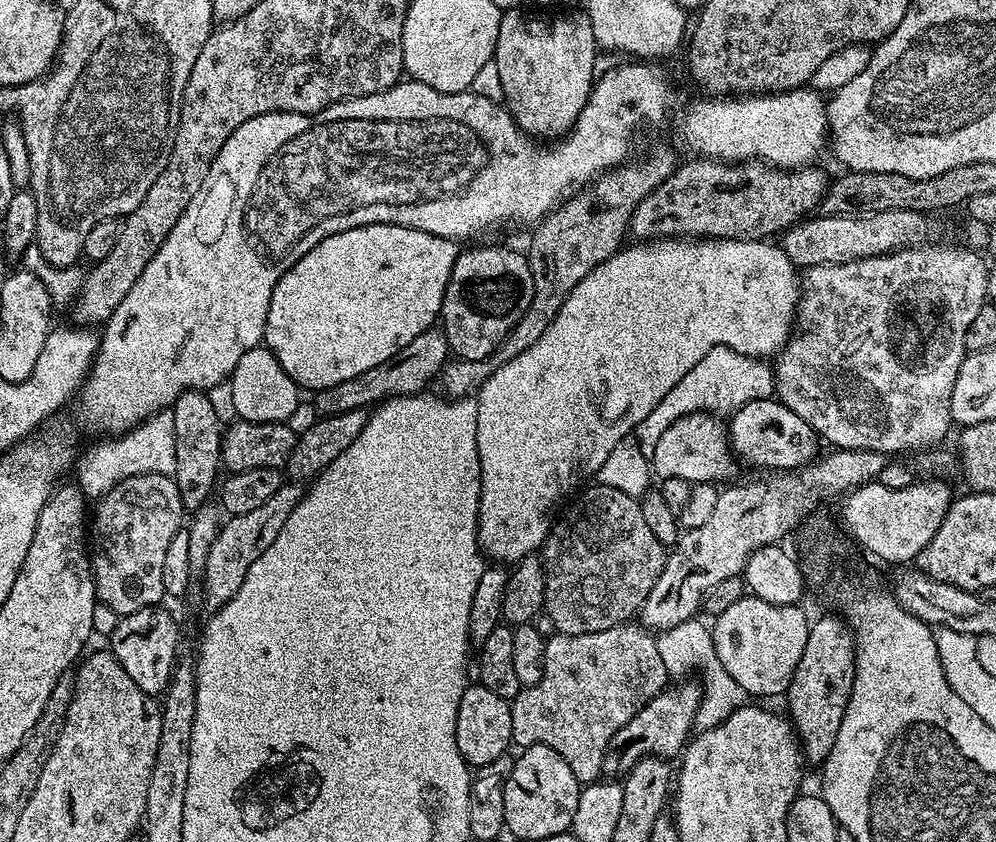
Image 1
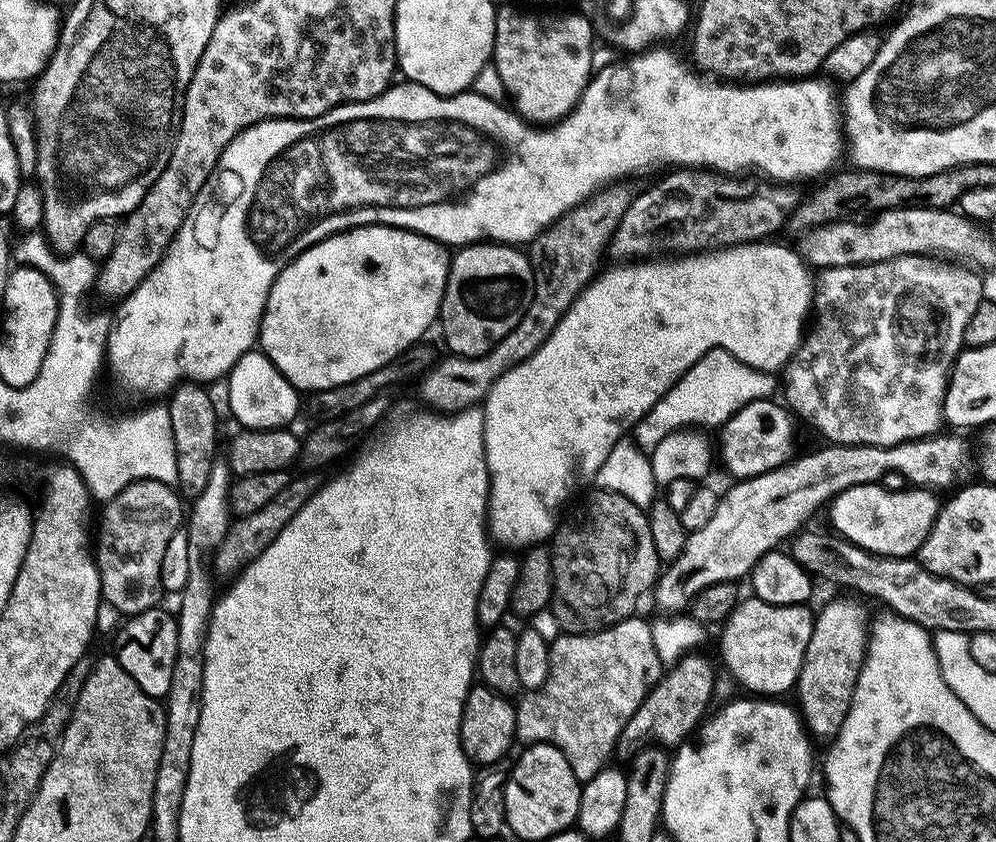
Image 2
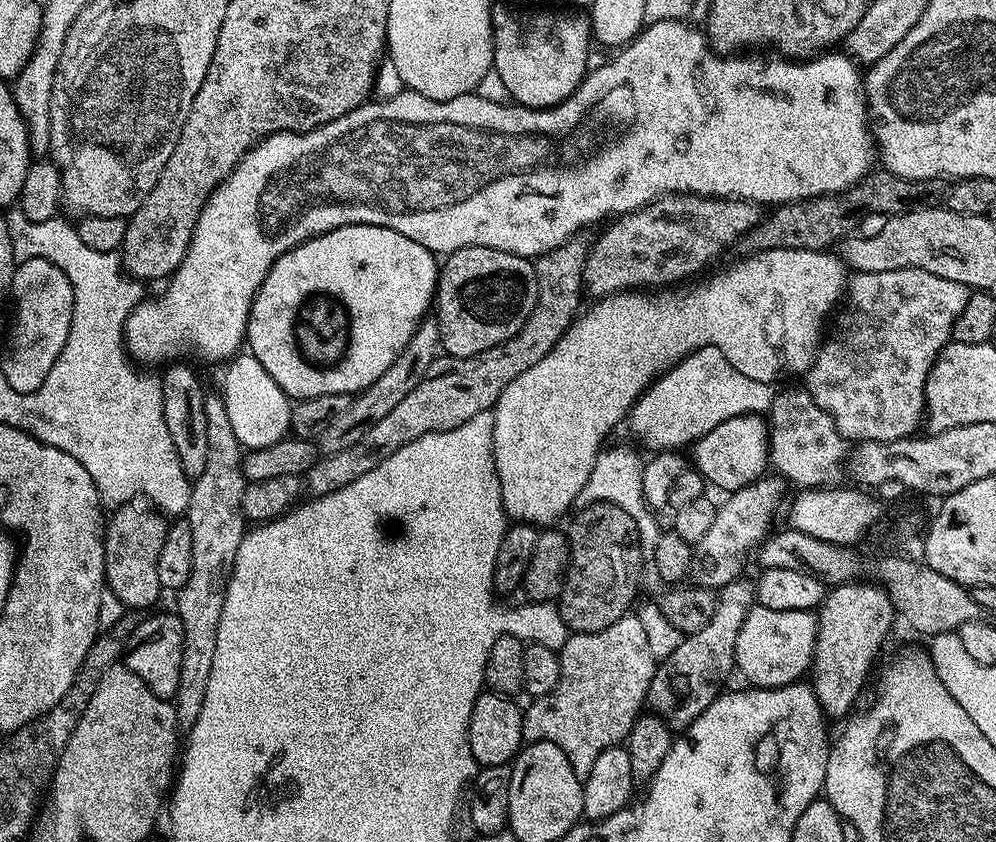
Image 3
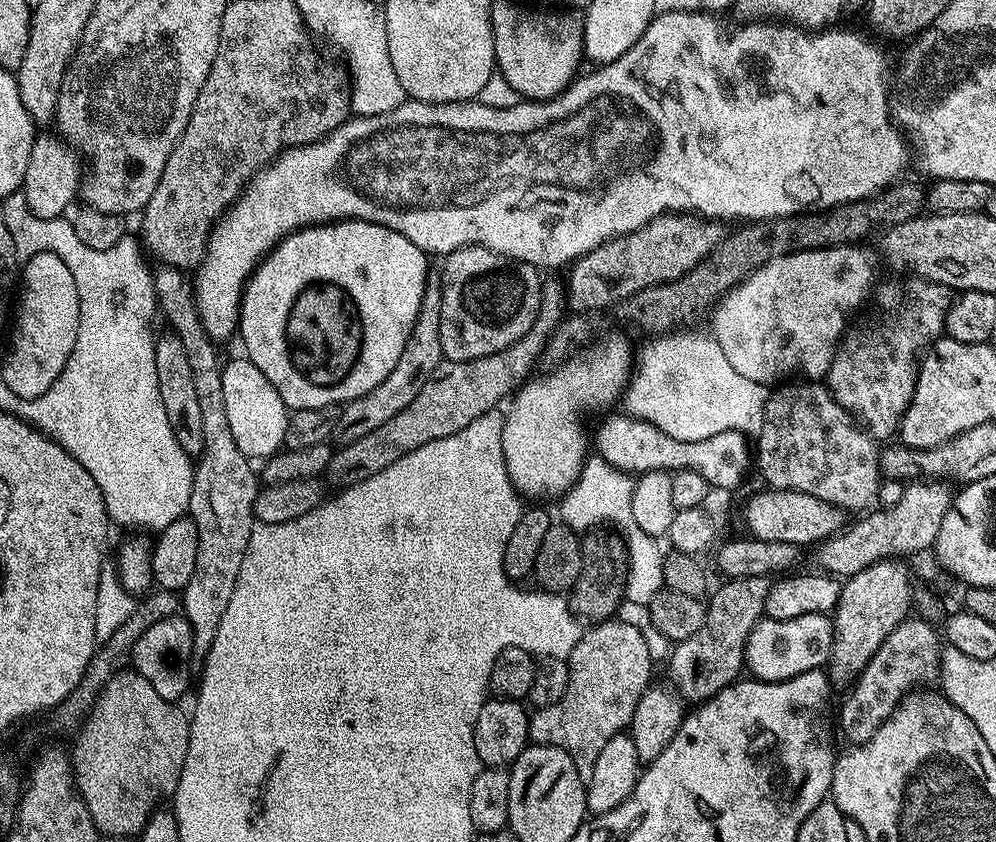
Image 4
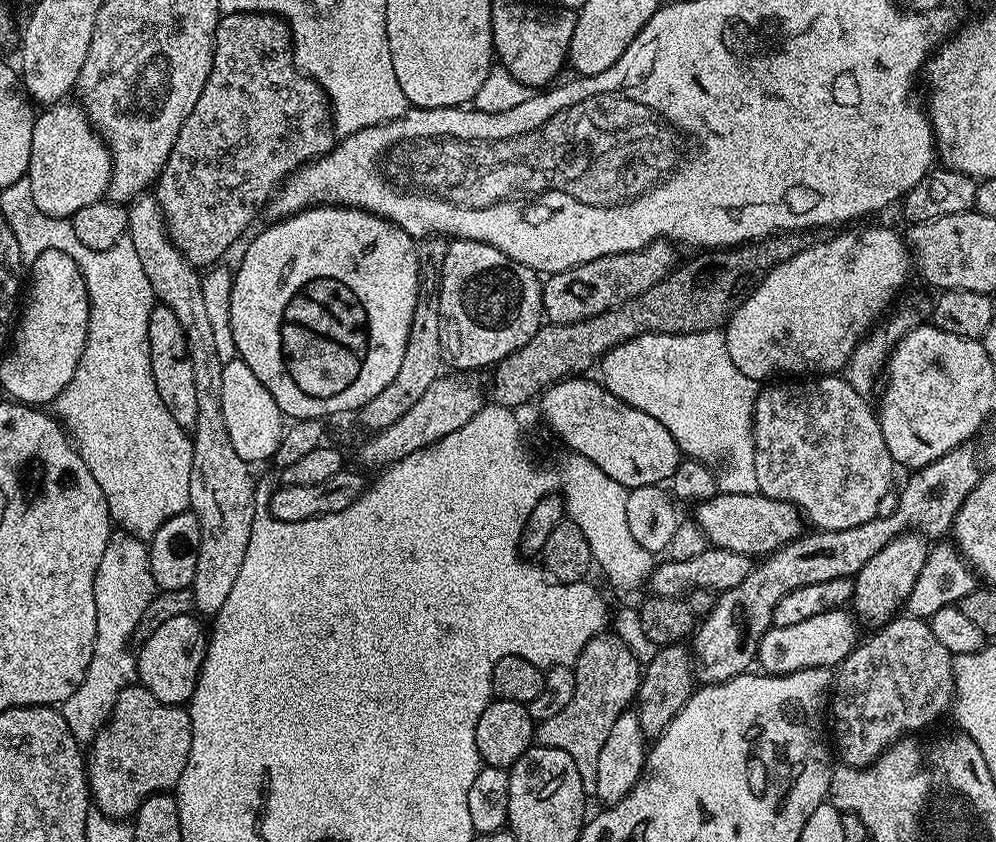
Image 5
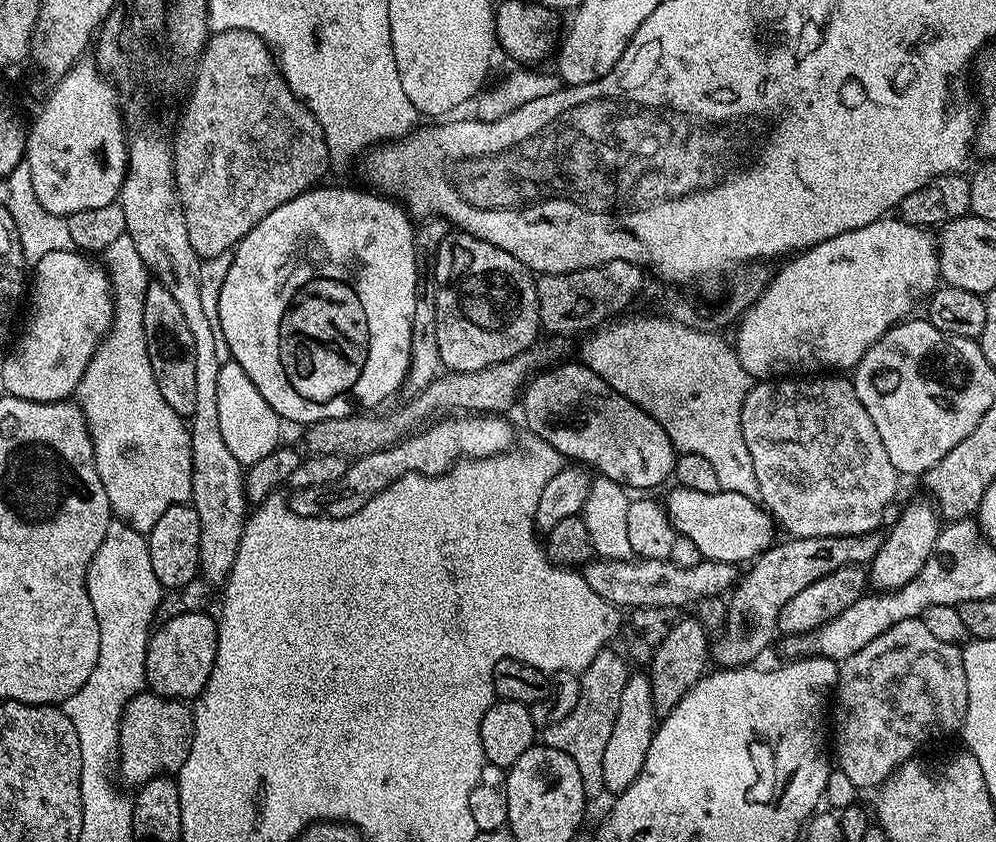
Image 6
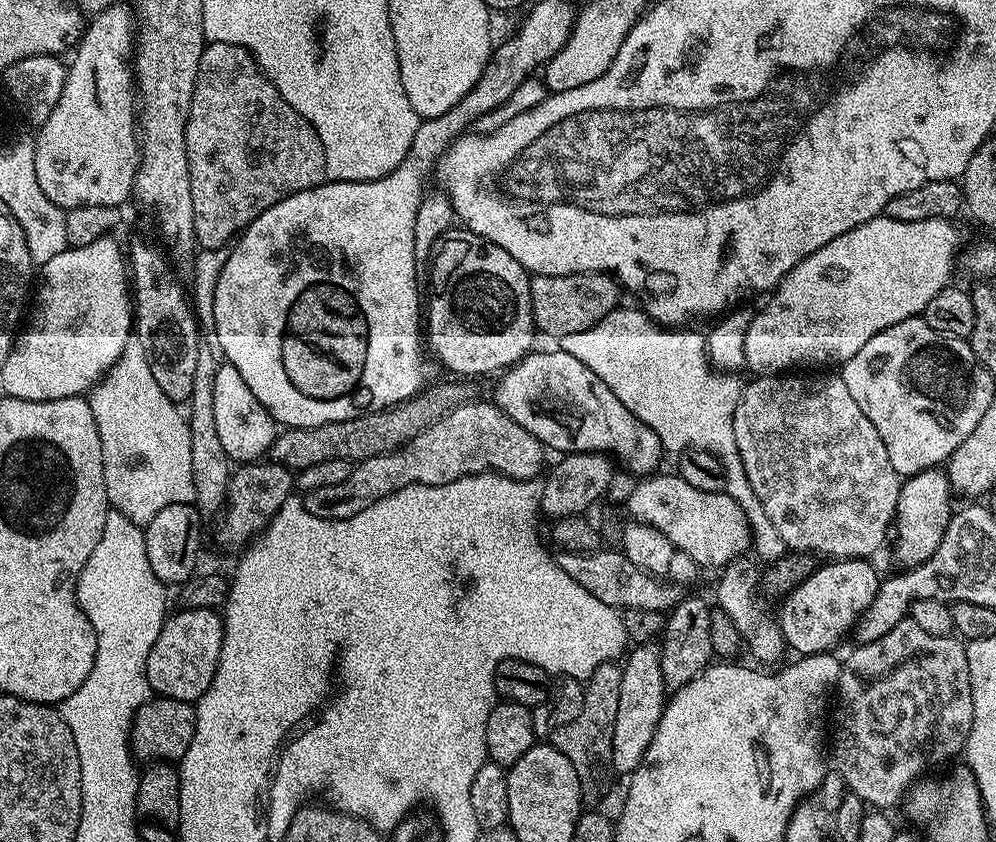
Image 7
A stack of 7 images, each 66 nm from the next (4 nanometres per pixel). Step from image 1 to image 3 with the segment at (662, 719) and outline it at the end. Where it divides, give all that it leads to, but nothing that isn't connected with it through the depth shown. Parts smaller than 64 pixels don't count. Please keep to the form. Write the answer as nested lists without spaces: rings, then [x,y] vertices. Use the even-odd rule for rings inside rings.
[[[744,579],[731,580],[729,584],[725,584],[723,588],[719,589],[714,618],[710,618],[710,622],[706,622],[706,626],[702,626],[702,630],[687,633],[678,648],[668,657],[659,661],[654,678],[650,682],[646,704],[655,715],[667,720],[668,727],[673,730],[683,730],[695,722],[722,695],[726,688],[724,683],[734,676],[738,630],[742,630],[742,622],[756,599],[753,581]]]

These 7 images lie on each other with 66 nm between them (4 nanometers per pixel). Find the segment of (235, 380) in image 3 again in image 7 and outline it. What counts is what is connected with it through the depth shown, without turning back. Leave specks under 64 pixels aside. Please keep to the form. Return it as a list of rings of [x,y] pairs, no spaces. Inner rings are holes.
[[[227,362],[221,363],[214,374],[214,422],[218,425],[218,438],[222,441],[222,450],[226,450],[229,461],[237,462],[256,462],[261,459],[260,456],[271,449],[278,435],[278,425],[273,420],[272,415],[254,398],[250,386],[246,386],[246,381],[242,379],[242,374],[234,370],[234,366]]]

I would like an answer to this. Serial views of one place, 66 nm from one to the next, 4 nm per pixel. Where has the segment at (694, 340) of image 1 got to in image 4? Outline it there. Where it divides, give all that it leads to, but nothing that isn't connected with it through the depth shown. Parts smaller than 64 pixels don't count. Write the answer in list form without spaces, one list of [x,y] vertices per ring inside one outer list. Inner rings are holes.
[[[843,244],[837,248],[795,252],[774,258],[730,289],[710,312],[711,335],[715,336],[718,346],[722,346],[730,366],[745,378],[769,386],[789,378],[807,378],[816,382],[827,377],[834,354],[849,327],[848,315],[859,313],[869,303],[877,283],[876,260],[870,249],[860,247],[864,246]],[[610,336],[606,340],[600,341],[596,346],[591,345],[585,350],[579,351],[577,354],[573,354],[564,361],[563,364],[553,367],[552,372],[549,376],[544,376],[538,380],[534,378],[529,379],[527,383],[523,385],[515,393],[514,399],[511,401],[512,409],[507,409],[504,418],[504,430],[502,432],[502,444],[503,444],[503,454],[506,458],[506,468],[512,479],[512,484],[516,488],[516,491],[520,493],[521,497],[528,498],[528,496],[533,496],[533,501],[536,502],[548,502],[548,500],[553,496],[553,498],[559,498],[564,495],[564,493],[570,491],[571,488],[576,484],[576,480],[582,474],[582,470],[586,467],[586,461],[584,460],[588,456],[588,448],[590,452],[590,436],[584,433],[584,424],[580,421],[580,415],[583,414],[584,410],[590,412],[594,411],[595,408],[608,408],[612,403],[619,401],[623,397],[624,389],[628,386],[628,381],[634,371],[634,352],[628,349],[628,340],[624,336]]]

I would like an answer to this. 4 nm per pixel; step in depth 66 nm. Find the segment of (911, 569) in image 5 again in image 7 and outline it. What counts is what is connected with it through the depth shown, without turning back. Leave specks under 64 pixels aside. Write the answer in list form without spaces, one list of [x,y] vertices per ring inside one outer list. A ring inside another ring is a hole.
[[[939,467],[927,468],[918,474],[907,477],[900,485],[896,519],[894,521],[894,540],[896,536],[896,560],[901,569],[918,567],[934,550],[946,534],[946,526],[952,520],[954,493],[948,481],[947,471]]]

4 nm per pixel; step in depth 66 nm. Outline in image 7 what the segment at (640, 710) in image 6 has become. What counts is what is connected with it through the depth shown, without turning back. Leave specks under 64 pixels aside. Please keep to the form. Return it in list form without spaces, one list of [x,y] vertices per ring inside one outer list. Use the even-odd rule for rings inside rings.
[[[659,643],[635,645],[623,657],[620,673],[622,674],[622,686],[618,689],[618,718],[614,718],[612,771],[616,774],[620,772],[631,774],[642,762],[654,738],[654,730],[658,730],[658,722],[664,713],[666,689],[660,665]]]

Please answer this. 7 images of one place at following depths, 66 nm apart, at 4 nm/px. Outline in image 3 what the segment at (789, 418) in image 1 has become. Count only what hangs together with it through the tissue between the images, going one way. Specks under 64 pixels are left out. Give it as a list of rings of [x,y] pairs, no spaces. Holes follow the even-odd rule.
[[[760,414],[726,418],[726,422],[714,426],[710,434],[706,434],[691,445],[693,460],[691,463],[711,487],[713,484],[714,487],[721,488],[724,494],[742,490],[747,484],[761,479],[769,467],[768,430],[769,425],[765,417]]]

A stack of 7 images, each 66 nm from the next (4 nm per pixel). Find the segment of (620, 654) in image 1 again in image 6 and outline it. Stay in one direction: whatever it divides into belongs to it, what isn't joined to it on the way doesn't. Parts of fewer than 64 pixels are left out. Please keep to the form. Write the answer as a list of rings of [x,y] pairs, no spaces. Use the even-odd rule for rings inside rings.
[[[612,651],[600,652],[594,662],[590,662],[590,666],[584,669],[580,676],[578,706],[574,706],[574,710],[570,710],[570,714],[566,714],[562,722],[554,722],[554,726],[545,728],[542,732],[544,745],[562,750],[562,754],[570,754],[570,758],[574,758],[574,766],[578,766],[578,774],[582,774],[582,786],[585,797],[588,798],[605,791],[602,754],[606,751],[610,730],[614,730],[614,718],[618,718],[618,702],[622,702],[622,690],[630,675],[629,661]]]

